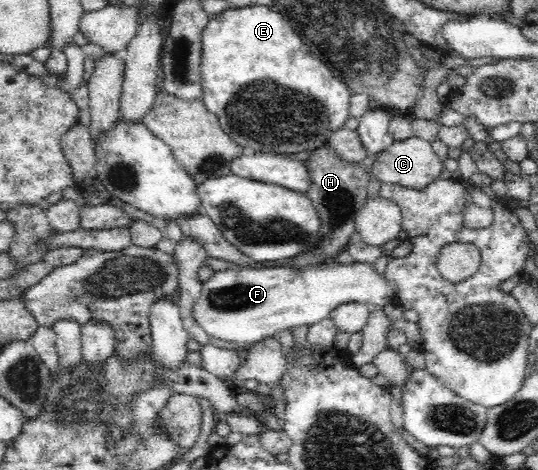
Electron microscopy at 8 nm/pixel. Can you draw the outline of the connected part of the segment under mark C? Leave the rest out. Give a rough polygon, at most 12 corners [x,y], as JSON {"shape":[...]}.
{"shape":[[412,136],[378,155],[371,178],[424,190],[443,162]]}

